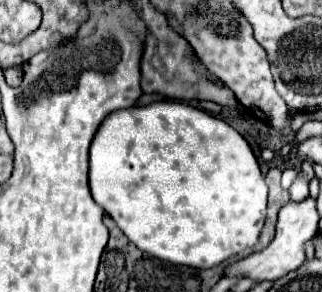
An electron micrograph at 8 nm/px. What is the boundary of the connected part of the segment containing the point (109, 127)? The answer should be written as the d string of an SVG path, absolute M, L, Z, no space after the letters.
M170 100L116 110L106 116L90 146L90 190L92 198L142 252L192 268L218 266L254 246L268 204L268 188L250 144L224 120Z

